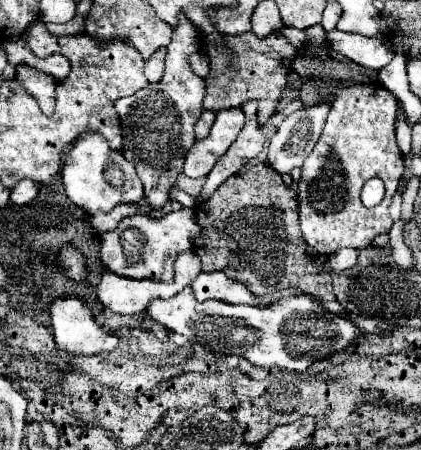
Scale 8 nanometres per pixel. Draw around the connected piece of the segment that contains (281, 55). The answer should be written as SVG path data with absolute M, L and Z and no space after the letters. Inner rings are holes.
M252 31L242 35L228 35L224 39L224 47L216 41L206 41L206 51L210 59L210 73L204 77L206 81L206 97L204 109L220 111L232 105L244 105L248 99L258 101L258 121L264 125L268 117L274 113L280 95L286 85L286 73L294 59L294 47L282 37L280 31L270 33L268 37L260 39ZM230 53L236 53L236 65L230 65ZM266 57L266 59L264 59Z

